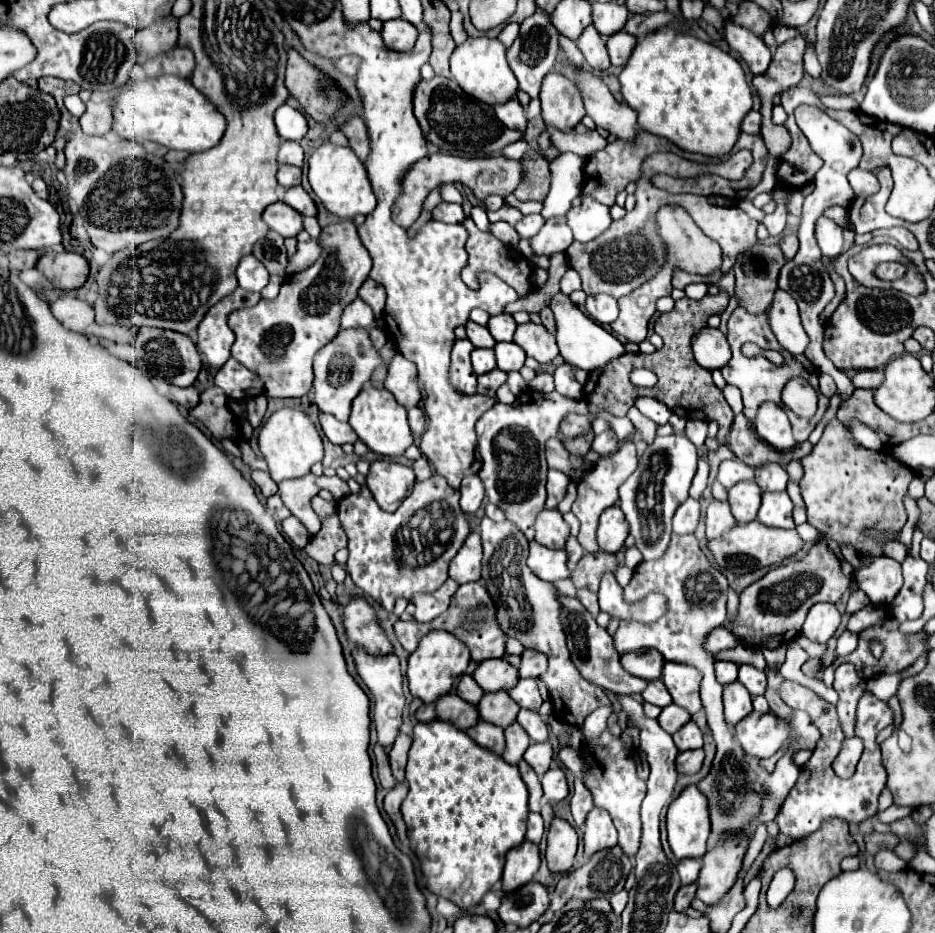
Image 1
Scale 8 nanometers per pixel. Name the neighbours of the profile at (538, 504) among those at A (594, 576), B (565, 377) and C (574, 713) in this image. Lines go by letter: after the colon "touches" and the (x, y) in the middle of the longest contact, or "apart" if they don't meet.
A: apart
B: touches (567, 396)
C: touches (519, 529)

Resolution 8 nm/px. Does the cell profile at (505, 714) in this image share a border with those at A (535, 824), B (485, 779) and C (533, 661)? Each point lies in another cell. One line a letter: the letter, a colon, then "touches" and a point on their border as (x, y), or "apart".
A: apart
B: apart
C: apart

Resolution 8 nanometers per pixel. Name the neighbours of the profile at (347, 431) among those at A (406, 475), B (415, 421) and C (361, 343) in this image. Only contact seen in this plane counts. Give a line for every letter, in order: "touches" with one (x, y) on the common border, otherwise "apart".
A: apart
B: apart
C: touches (333, 416)

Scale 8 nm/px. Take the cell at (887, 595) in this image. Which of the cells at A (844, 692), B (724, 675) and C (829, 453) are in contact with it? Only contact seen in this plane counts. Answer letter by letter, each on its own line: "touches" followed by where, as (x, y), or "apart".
A: apart
B: apart
C: touches (863, 568)

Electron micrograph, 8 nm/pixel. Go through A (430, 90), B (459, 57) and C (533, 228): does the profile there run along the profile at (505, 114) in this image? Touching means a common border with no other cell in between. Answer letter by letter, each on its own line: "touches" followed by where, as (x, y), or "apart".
A: touches (504, 124)
B: touches (506, 101)
C: apart

